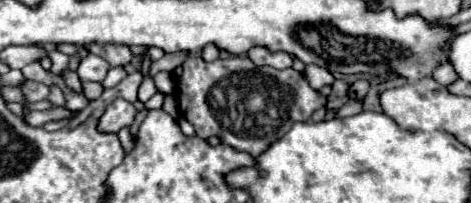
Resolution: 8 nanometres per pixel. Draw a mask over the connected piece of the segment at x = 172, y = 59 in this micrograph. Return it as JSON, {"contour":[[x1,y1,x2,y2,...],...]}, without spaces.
{"contour":[[177,51,177,53,165,53,165,57,161,57,159,61,153,61,149,67,149,75,155,77,159,71,169,71,173,73,179,65,183,65,183,61,189,57,187,51]]}

